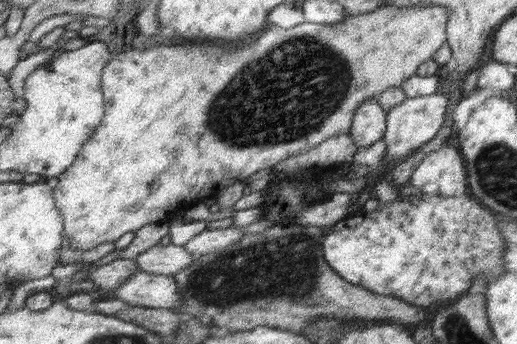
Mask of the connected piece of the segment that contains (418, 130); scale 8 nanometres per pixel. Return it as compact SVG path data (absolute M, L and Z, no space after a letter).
M422 95L417 97L406 97L399 105L395 105L387 112L387 129L384 131L383 140L386 143L386 158L392 161L395 158L403 157L423 145L427 145L435 138L444 124L448 99L443 95Z

